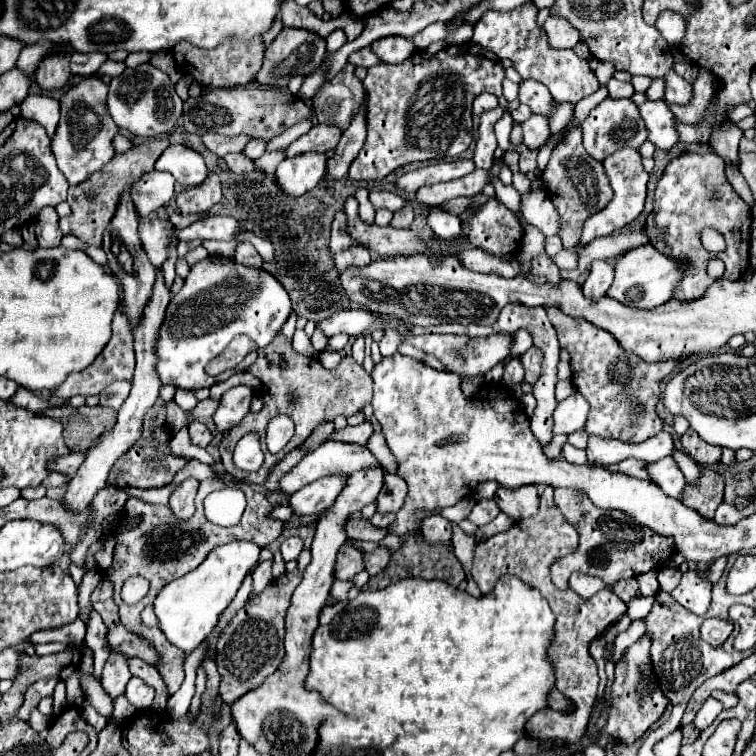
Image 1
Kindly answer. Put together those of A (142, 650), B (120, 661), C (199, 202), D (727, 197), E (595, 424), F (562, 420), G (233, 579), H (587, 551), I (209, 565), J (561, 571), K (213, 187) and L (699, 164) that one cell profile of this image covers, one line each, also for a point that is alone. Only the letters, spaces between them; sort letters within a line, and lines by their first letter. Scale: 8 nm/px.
A
B
C K
D L
E
F
G I
H J

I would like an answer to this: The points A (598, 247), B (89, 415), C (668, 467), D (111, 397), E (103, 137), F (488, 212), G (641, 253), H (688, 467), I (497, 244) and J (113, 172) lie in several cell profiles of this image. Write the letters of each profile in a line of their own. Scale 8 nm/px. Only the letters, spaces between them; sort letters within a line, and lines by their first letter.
A
B
C
D
E
F I
G
H
J

